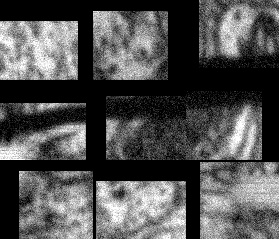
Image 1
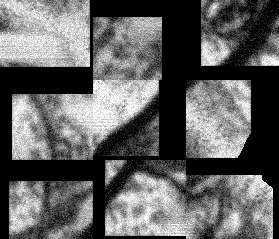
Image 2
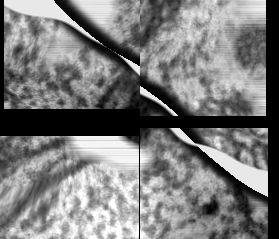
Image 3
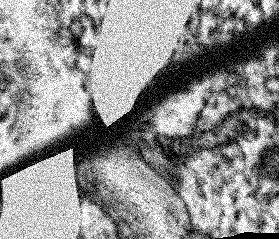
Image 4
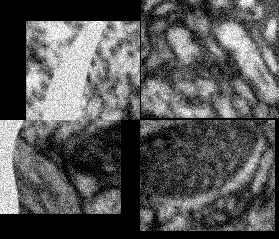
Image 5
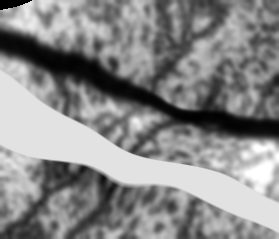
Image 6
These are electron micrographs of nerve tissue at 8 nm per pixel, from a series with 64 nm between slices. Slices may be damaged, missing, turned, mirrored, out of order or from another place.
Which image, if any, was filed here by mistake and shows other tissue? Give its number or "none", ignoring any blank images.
4

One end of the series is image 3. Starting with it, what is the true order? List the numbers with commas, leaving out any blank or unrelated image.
3, 6, 2, 1, 5

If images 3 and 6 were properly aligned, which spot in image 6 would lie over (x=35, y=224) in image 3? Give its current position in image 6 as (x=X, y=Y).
(x=98, y=234)

